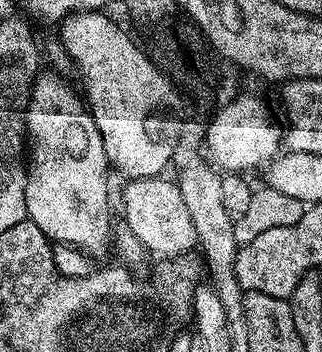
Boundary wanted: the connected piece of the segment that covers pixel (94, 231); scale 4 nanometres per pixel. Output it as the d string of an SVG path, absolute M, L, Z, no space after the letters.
M39 74L33 80L32 86L28 91L28 102L24 107L26 116L26 138L28 140L28 174L26 176L26 214L29 222L34 223L45 233L55 244L66 243L70 247L78 248L79 251L85 252L90 257L95 257L101 253L105 247L109 248L112 243L112 222L110 223L110 203L106 200L106 171L108 164L104 145L102 144L102 135L96 129L94 119L89 110L84 106L83 100L74 96L73 91L64 83L61 83L54 75Z

